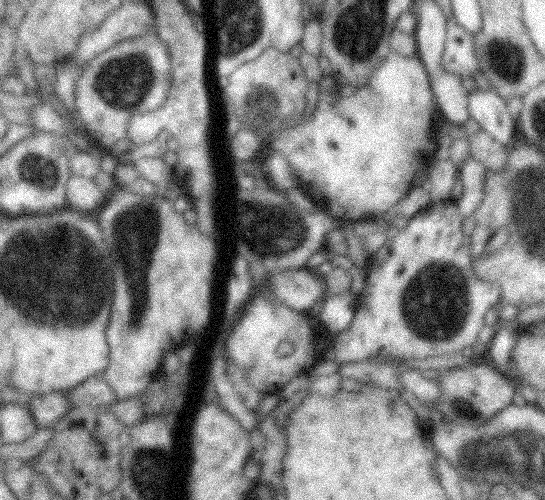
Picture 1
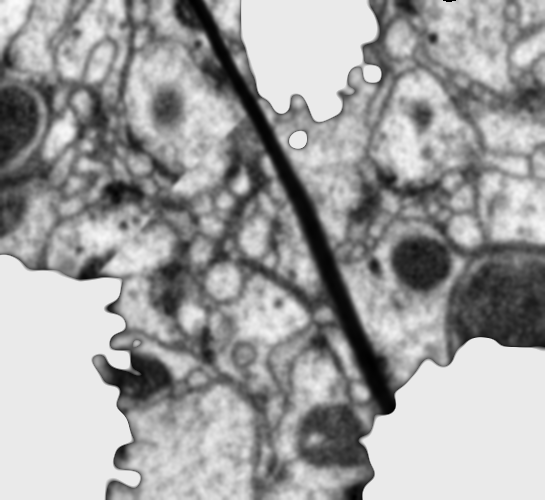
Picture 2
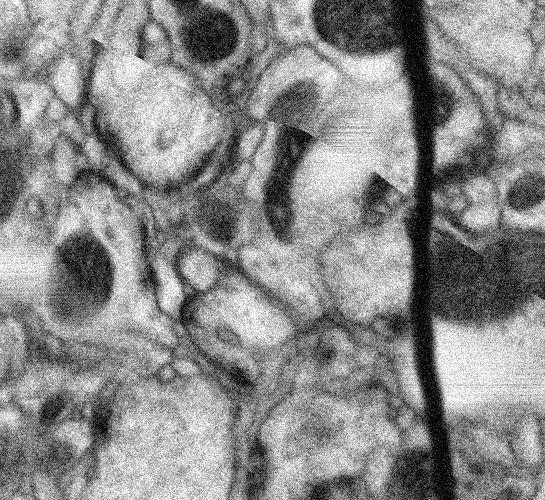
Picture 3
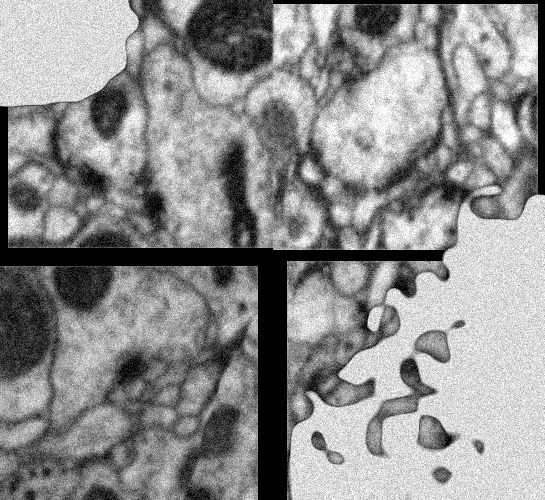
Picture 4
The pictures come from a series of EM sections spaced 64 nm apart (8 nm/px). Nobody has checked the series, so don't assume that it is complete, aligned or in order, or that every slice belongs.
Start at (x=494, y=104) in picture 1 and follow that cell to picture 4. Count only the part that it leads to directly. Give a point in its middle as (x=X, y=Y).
(x=504, y=113)

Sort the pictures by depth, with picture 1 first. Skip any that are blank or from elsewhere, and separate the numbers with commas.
1, 3, 4, 2

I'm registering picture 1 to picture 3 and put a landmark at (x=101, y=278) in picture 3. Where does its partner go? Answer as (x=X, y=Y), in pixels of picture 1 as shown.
(x=411, y=303)

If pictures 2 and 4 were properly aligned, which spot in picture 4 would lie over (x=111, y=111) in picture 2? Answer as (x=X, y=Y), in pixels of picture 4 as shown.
(x=456, y=114)

